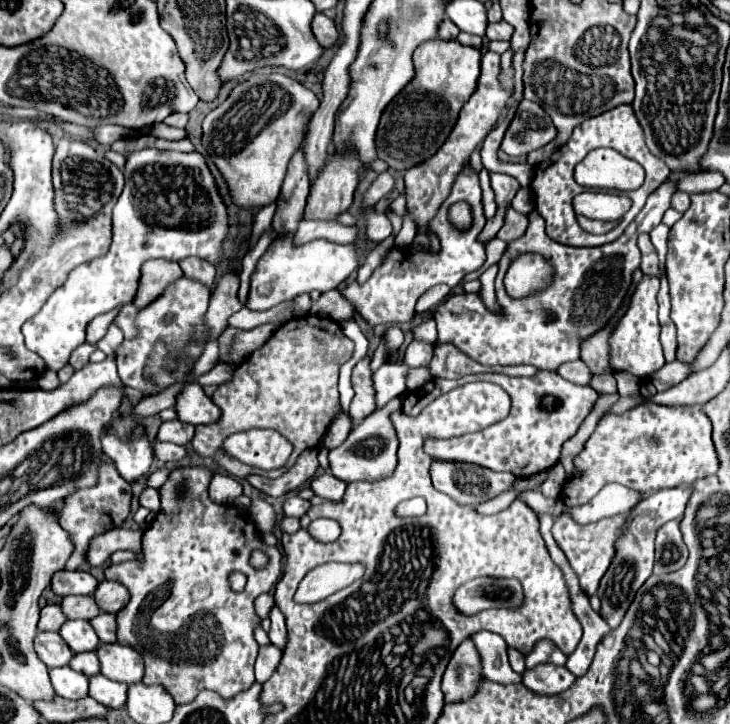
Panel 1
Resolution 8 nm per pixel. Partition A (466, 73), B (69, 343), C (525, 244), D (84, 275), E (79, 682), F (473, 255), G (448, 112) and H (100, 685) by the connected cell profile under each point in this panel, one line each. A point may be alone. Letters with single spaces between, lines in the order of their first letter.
A G
B D
C
E
F
H

